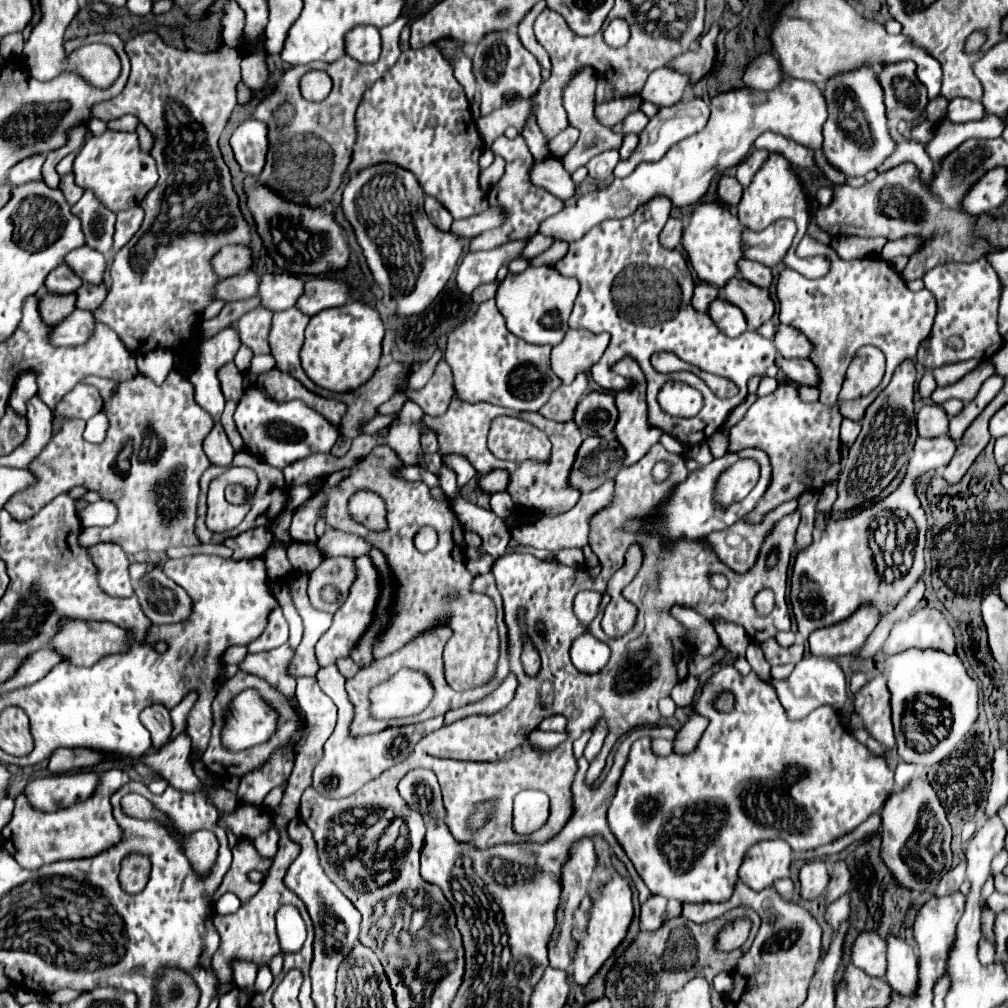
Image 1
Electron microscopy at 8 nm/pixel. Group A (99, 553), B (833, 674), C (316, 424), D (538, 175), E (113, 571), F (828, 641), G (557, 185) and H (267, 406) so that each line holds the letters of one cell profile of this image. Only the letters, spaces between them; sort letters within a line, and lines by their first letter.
A E
B
C H
D G
F

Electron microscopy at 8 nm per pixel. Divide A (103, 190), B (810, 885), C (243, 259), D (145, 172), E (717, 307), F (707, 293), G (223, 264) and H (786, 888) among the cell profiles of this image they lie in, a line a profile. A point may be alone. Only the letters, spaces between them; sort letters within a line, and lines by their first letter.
A D
B
C G
E
F
H

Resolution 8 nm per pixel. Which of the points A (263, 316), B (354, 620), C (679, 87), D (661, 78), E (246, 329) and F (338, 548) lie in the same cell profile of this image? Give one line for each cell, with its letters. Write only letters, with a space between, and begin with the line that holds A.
A E
B
C D
F

